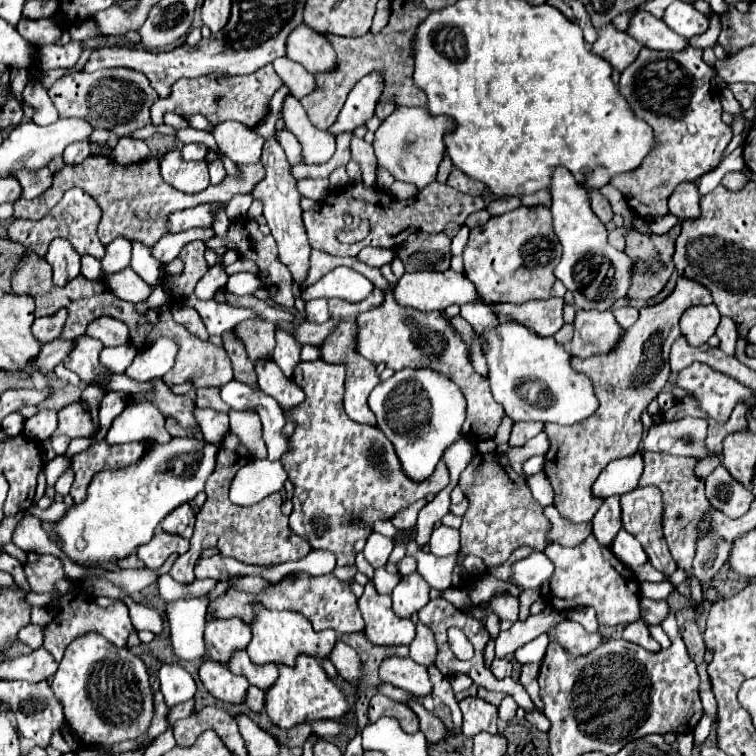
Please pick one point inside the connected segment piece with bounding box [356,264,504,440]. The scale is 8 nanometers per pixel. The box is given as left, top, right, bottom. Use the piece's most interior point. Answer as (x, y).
(402, 337)

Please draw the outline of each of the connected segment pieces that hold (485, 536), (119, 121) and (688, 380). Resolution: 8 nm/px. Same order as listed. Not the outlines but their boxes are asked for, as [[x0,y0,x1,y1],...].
[[460,452,550,568],[48,68,158,136],[678,362,754,422]]

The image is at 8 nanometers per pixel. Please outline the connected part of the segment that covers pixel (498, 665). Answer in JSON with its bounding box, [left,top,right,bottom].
[492,658,512,680]

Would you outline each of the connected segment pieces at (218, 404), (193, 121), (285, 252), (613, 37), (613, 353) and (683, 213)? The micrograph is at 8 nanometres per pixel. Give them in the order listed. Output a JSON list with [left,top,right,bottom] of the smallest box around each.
[[196,388,230,412],[188,114,216,132],[252,86,310,290],[592,24,642,72],[544,278,712,522],[668,184,700,220]]

